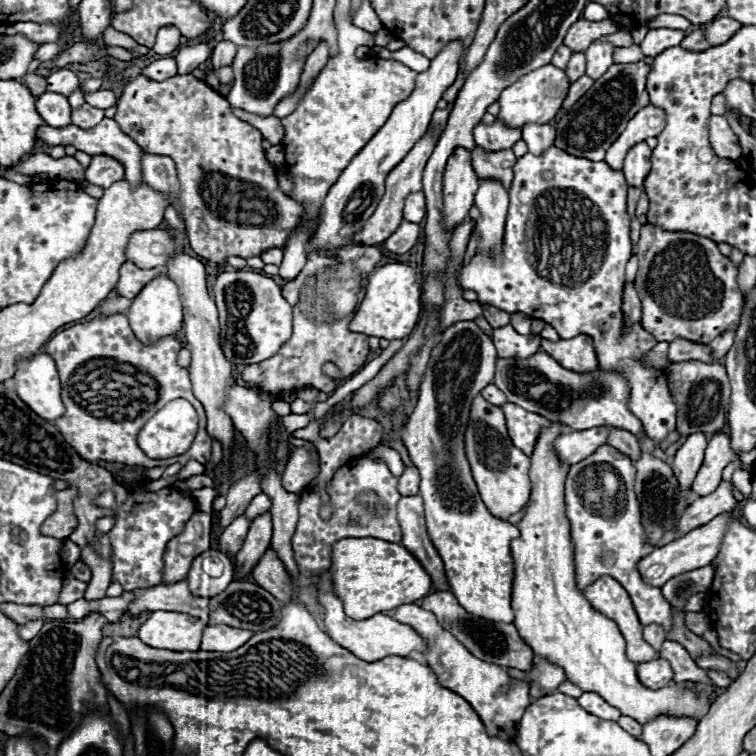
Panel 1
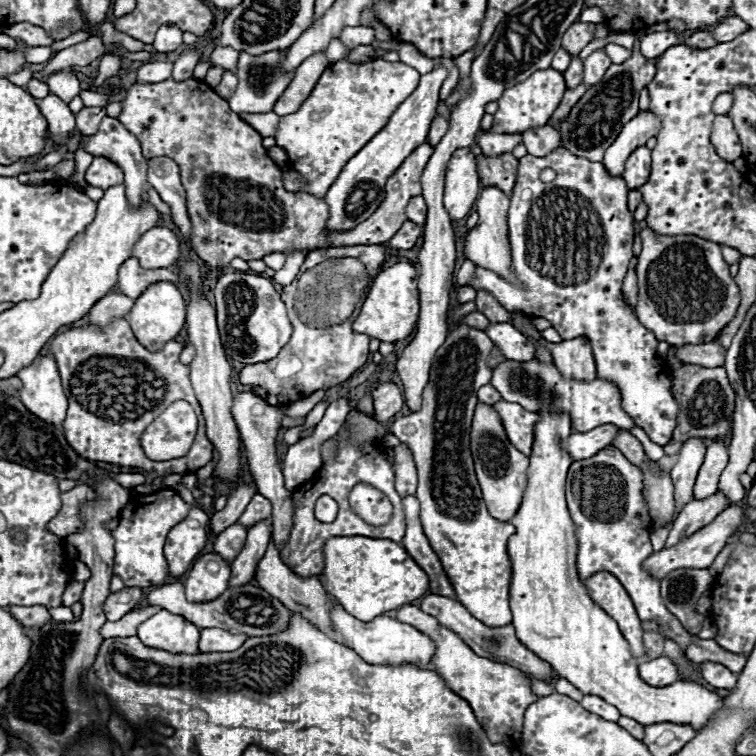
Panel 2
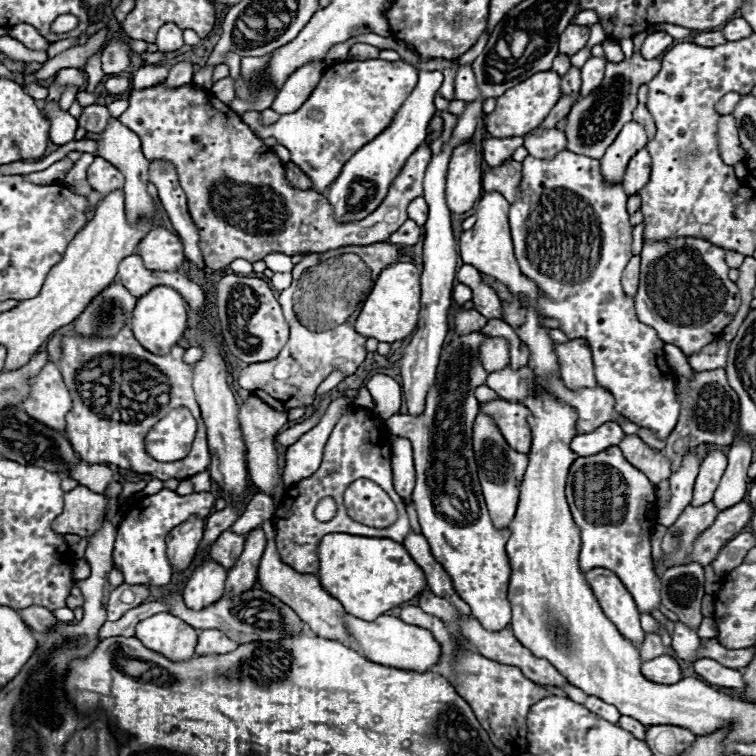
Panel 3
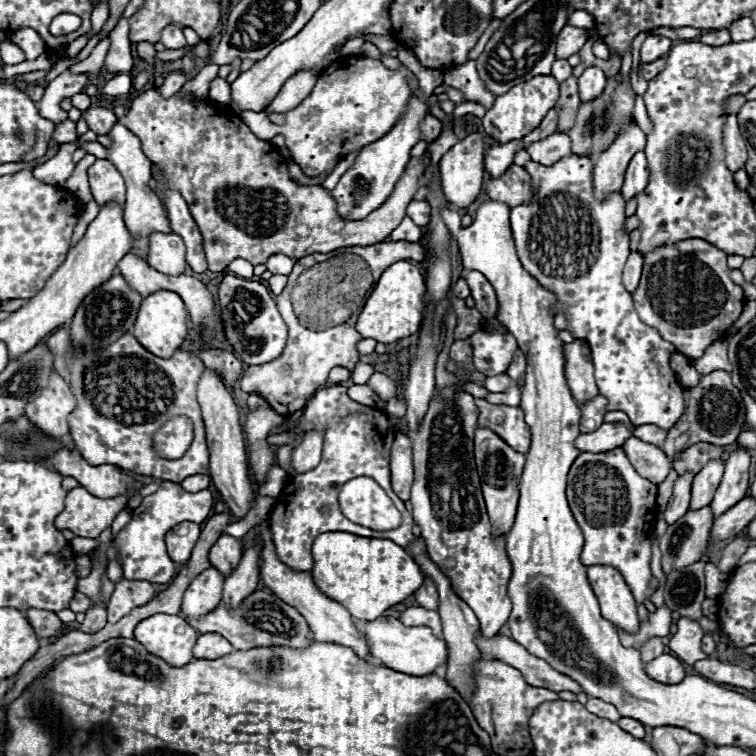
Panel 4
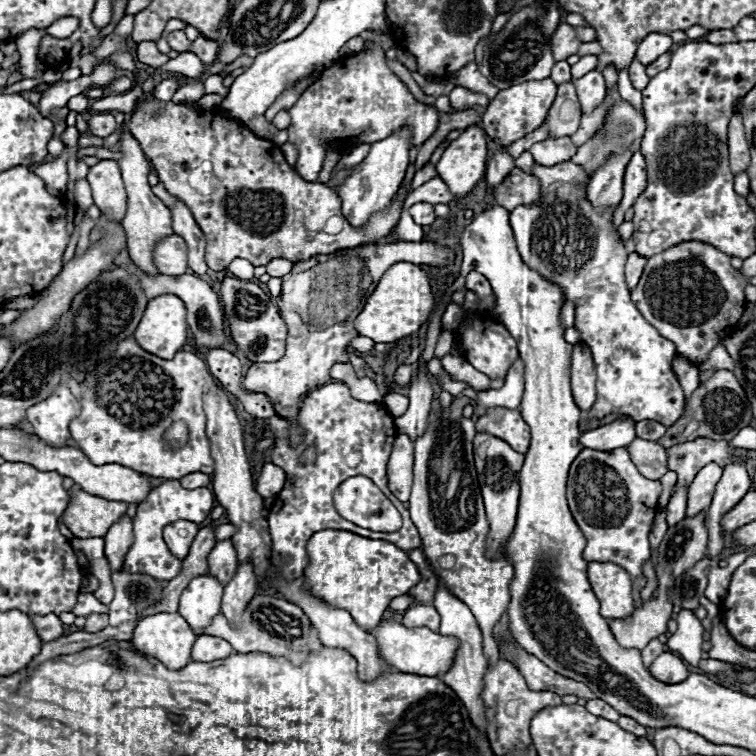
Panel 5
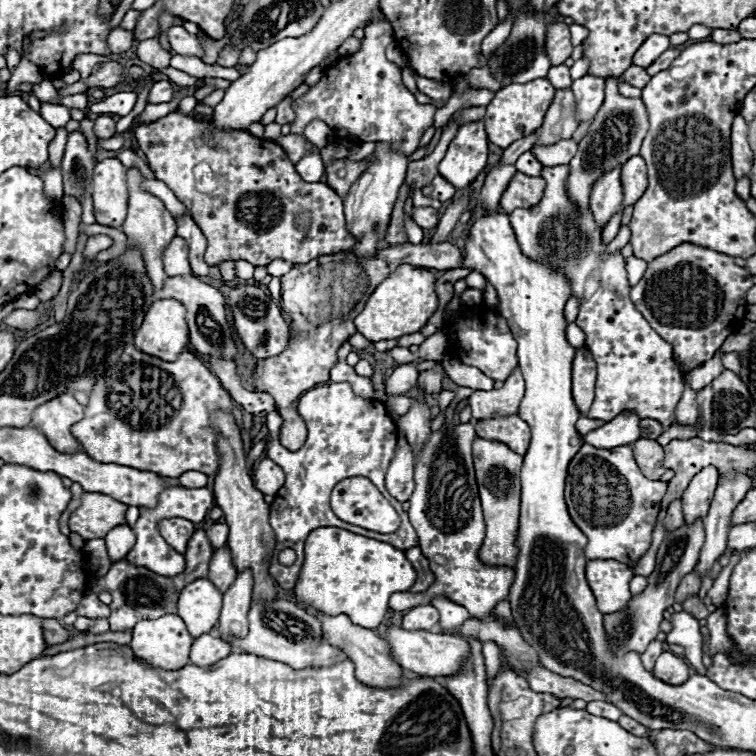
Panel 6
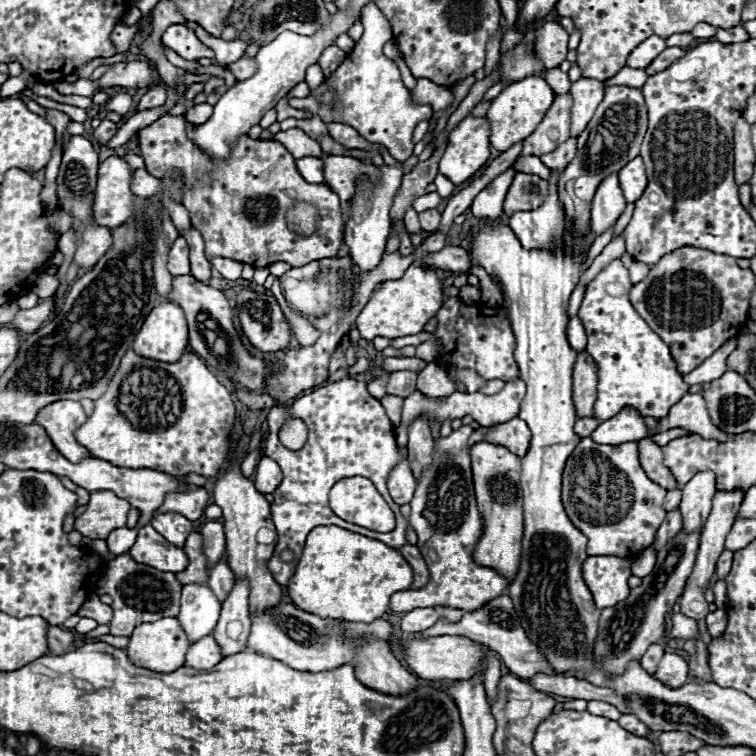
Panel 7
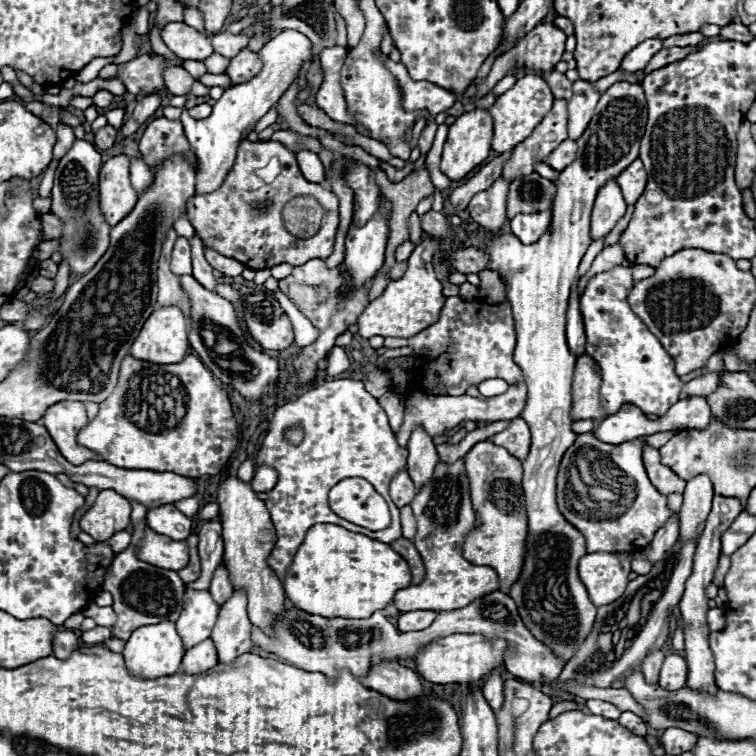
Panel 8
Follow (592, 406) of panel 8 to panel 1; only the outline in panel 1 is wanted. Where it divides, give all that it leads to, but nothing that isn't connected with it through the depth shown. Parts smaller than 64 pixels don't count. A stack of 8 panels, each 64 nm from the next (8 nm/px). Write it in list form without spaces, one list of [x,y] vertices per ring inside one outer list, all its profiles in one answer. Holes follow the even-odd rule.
[[[586,334],[574,336],[570,340],[564,340],[564,338],[560,338],[556,342],[544,340],[542,350],[546,354],[552,354],[560,362],[560,366],[564,366],[566,370],[588,372],[588,370],[596,370],[596,366],[598,366],[594,342]]]

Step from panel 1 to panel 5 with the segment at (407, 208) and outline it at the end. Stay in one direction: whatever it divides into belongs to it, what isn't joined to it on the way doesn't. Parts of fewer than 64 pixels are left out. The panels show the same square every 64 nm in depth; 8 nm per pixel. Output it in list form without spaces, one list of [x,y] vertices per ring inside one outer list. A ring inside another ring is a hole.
[[[420,202],[420,204],[410,206],[408,212],[410,212],[410,216],[414,218],[414,222],[420,224],[420,226],[430,226],[430,224],[436,220],[436,216],[434,216],[434,206],[432,206],[432,204],[426,204],[426,202]]]

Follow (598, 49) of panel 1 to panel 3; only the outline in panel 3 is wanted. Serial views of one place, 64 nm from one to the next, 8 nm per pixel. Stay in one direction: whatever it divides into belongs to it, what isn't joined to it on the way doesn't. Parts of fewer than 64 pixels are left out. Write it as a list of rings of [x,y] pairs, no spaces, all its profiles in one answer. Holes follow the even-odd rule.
[[[590,56],[586,60],[586,64],[582,66],[582,90],[580,96],[590,94],[592,90],[596,90],[596,86],[600,86],[602,78],[604,78],[604,66],[606,66],[606,58],[598,58],[598,56]]]

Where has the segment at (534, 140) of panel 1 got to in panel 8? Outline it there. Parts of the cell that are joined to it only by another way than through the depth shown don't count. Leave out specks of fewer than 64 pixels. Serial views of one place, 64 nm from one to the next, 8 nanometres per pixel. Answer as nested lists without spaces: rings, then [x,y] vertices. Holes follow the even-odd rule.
[[[568,140],[568,142],[562,142],[544,162],[554,168],[554,170],[564,170],[568,164],[572,164],[576,160],[576,142],[574,140]]]

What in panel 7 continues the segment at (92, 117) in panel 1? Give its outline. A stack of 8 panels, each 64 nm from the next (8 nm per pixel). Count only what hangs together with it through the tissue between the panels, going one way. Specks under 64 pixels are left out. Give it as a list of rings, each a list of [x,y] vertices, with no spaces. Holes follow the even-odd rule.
[[[102,118],[100,126],[98,126],[98,128],[94,128],[94,138],[98,140],[98,144],[106,144],[106,142],[116,134],[116,130],[118,130],[118,126],[116,126],[114,122],[110,122],[110,120]]]

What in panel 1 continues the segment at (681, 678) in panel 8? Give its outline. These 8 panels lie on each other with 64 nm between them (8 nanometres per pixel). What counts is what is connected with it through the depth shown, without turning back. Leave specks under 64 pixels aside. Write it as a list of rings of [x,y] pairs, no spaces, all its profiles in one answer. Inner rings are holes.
[[[662,658],[658,660],[652,660],[652,662],[640,662],[636,666],[636,672],[638,672],[638,678],[644,686],[652,688],[652,690],[658,690],[658,688],[664,688],[672,682],[674,678],[674,672],[670,668],[670,664]]]

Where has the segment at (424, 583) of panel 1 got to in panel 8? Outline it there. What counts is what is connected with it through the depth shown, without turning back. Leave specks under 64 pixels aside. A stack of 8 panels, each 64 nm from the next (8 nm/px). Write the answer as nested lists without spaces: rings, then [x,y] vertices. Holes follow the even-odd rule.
[[[316,524],[308,530],[292,566],[286,570],[282,584],[292,604],[300,610],[308,610],[308,614],[320,614],[322,618],[370,618],[374,612],[384,610],[398,590],[408,588],[410,580],[412,576],[406,560],[388,544],[350,532],[336,524]]]

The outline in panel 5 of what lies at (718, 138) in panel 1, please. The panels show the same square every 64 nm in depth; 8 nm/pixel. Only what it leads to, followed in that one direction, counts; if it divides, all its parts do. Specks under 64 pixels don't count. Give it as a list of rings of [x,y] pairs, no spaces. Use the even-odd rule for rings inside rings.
[[[734,114],[728,124],[728,152],[730,152],[730,170],[734,174],[744,172],[750,164],[750,152],[744,138],[744,126],[740,114]]]

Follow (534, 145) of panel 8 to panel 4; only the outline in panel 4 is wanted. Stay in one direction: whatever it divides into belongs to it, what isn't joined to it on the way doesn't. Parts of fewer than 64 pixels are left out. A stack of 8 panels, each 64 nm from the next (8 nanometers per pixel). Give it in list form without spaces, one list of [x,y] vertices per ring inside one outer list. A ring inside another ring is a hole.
[[[574,74],[568,80],[560,82],[560,98],[558,98],[556,106],[560,108],[556,132],[568,132],[574,126],[576,110],[580,106],[580,98],[578,98],[578,78]]]

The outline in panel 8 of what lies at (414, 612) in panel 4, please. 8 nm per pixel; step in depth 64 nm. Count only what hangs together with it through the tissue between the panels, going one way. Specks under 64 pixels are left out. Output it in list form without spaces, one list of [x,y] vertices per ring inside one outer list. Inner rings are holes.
[[[414,610],[414,612],[404,612],[398,618],[398,630],[404,632],[412,632],[412,630],[424,630],[428,628],[434,620],[436,620],[436,612],[434,610]]]

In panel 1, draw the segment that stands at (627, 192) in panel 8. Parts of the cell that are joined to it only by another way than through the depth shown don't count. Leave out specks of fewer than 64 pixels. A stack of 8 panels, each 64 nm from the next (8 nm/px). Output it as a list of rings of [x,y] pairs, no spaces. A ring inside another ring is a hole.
[[[638,142],[628,150],[622,172],[630,186],[640,186],[644,182],[650,170],[650,156],[652,156],[652,148],[646,142]]]

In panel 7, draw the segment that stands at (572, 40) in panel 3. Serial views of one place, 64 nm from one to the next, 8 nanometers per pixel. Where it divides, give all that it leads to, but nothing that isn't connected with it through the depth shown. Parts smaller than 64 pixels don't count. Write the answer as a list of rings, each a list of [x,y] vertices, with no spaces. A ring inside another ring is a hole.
[[[546,22],[538,30],[534,48],[536,56],[544,62],[546,68],[560,66],[568,54],[568,32],[560,26],[560,22]]]

